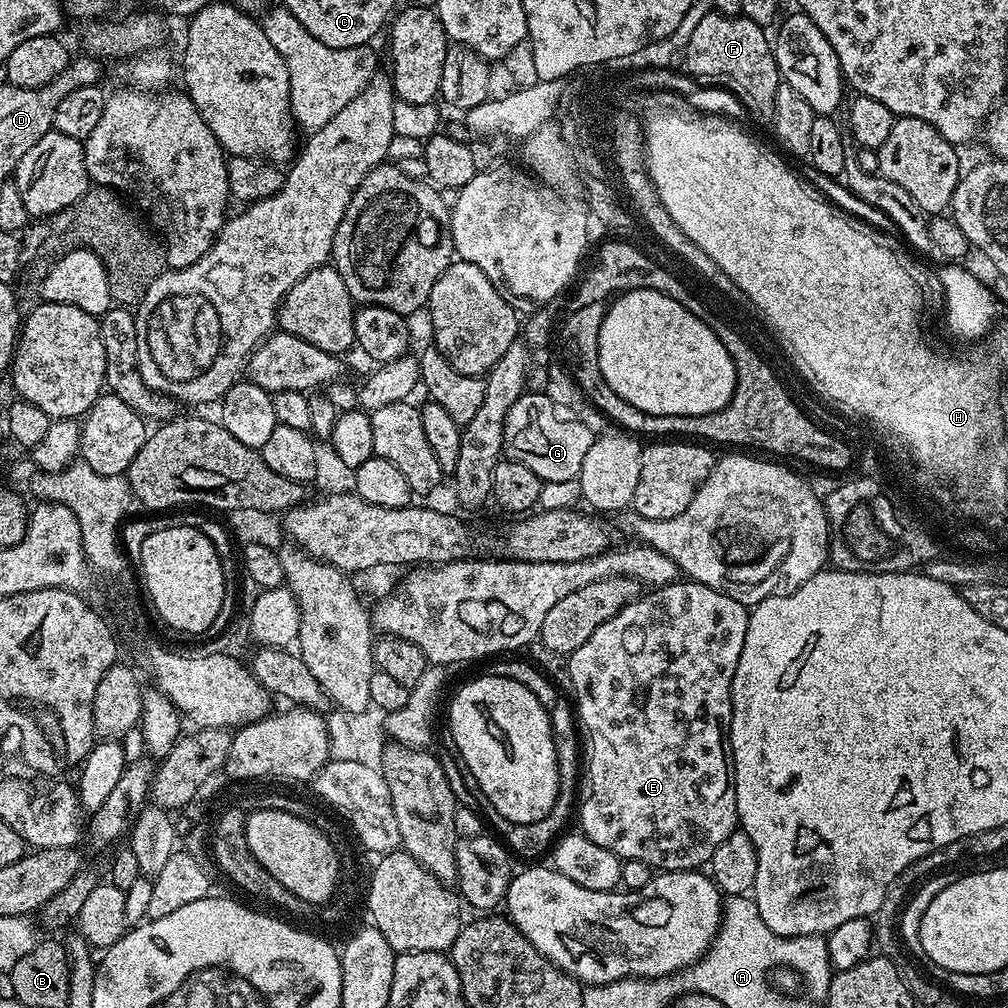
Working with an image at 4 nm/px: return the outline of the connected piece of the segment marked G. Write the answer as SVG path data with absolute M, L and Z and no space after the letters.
M528 390L510 406L510 414L506 414L503 455L534 470L542 482L564 484L579 477L593 439L589 428L557 408L543 391Z

